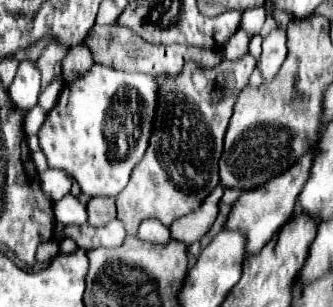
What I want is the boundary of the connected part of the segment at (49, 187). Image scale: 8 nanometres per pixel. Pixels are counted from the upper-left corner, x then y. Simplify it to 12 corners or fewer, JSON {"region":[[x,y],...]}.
{"region":[[59,169],[41,175],[41,189],[57,203],[71,181]]}

